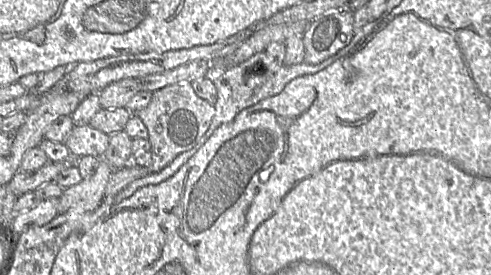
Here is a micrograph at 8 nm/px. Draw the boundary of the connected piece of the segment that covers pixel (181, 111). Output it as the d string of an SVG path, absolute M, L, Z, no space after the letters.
M180 81L153 92L148 106L134 113L148 130L151 144L152 163L148 167L152 173L169 165L179 154L194 148L205 135L215 114L214 105L200 98L191 83Z

